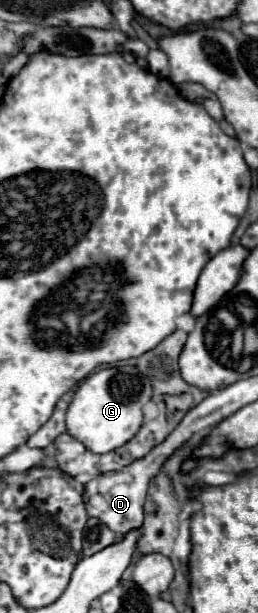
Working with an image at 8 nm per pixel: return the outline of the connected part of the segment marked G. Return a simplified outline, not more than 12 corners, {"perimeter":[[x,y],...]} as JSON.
{"perimeter":[[136,367],[86,377],[66,431],[92,453],[130,441],[152,385]]}

